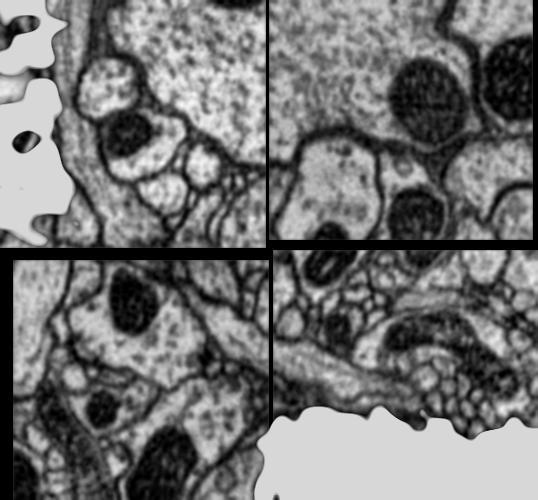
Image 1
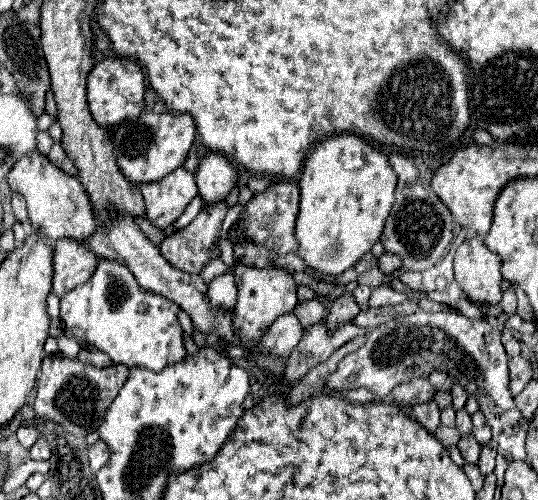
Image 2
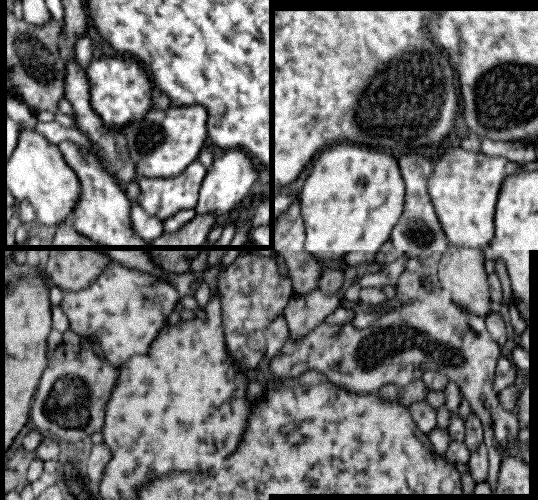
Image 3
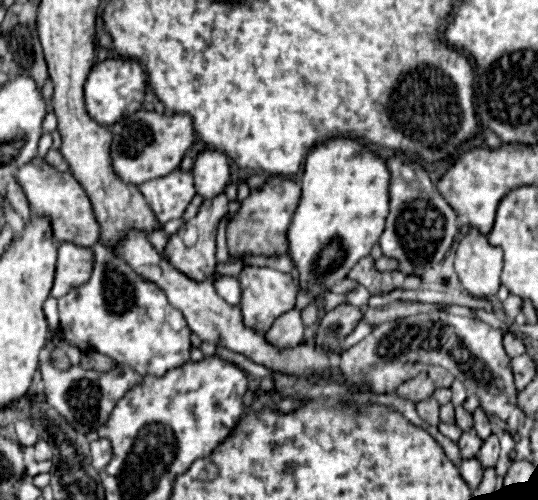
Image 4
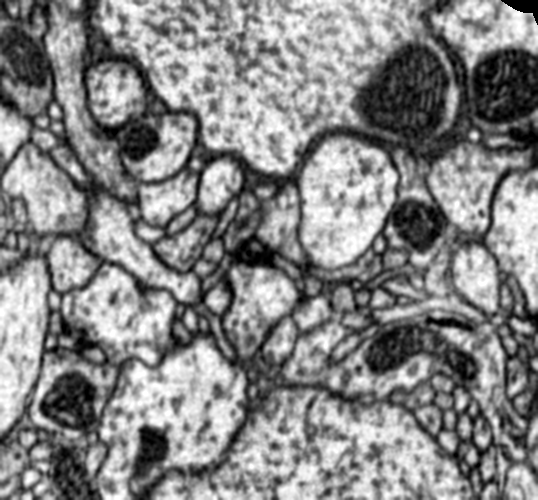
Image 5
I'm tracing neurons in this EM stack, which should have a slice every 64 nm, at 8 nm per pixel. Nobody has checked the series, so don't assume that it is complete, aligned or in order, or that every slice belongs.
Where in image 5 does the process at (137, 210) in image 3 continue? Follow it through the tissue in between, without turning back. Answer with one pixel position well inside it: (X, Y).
(147, 233)

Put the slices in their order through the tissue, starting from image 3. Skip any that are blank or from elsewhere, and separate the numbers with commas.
3, 5, 2, 4, 1

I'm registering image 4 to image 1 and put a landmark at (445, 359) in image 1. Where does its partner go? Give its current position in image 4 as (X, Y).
(441, 365)

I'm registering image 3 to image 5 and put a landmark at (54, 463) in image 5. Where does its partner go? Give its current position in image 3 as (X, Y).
(58, 463)

